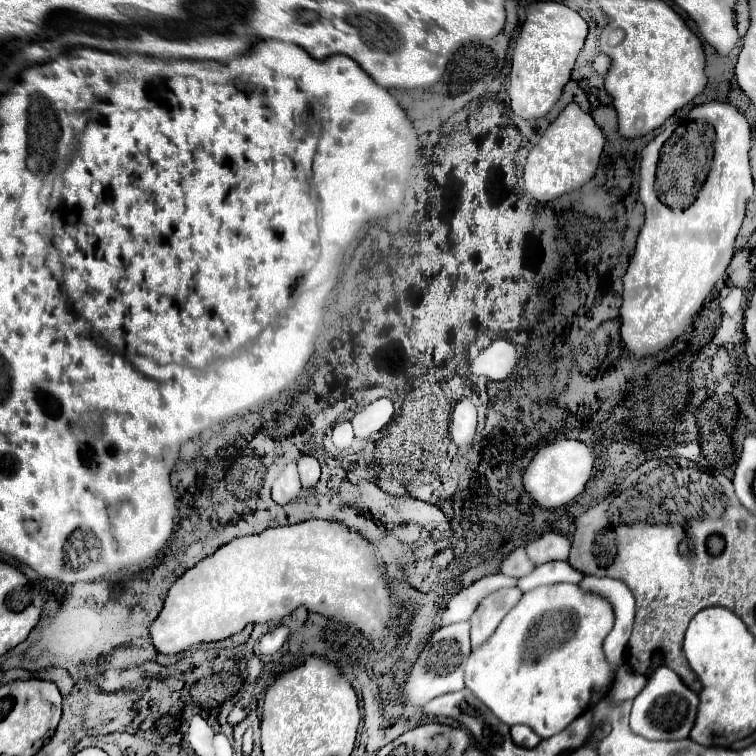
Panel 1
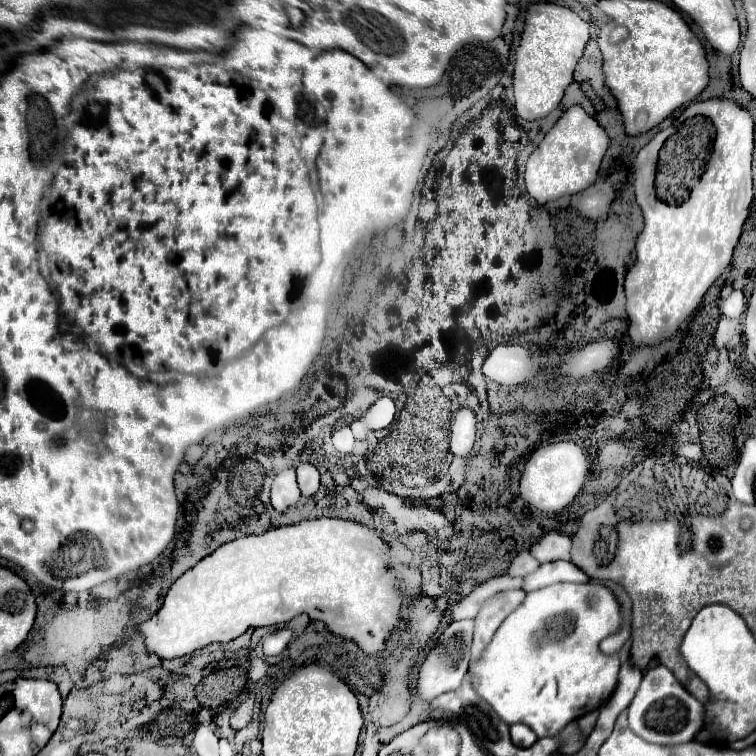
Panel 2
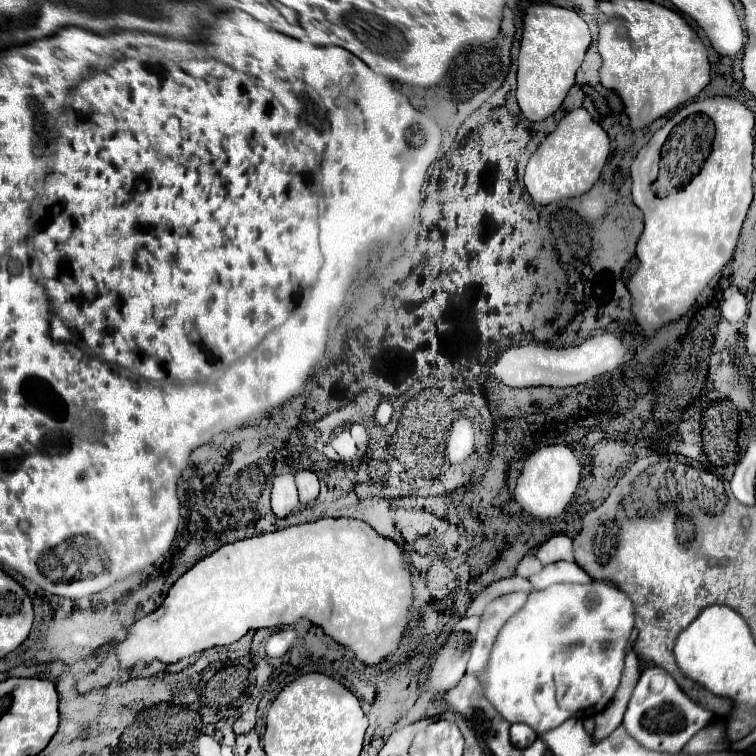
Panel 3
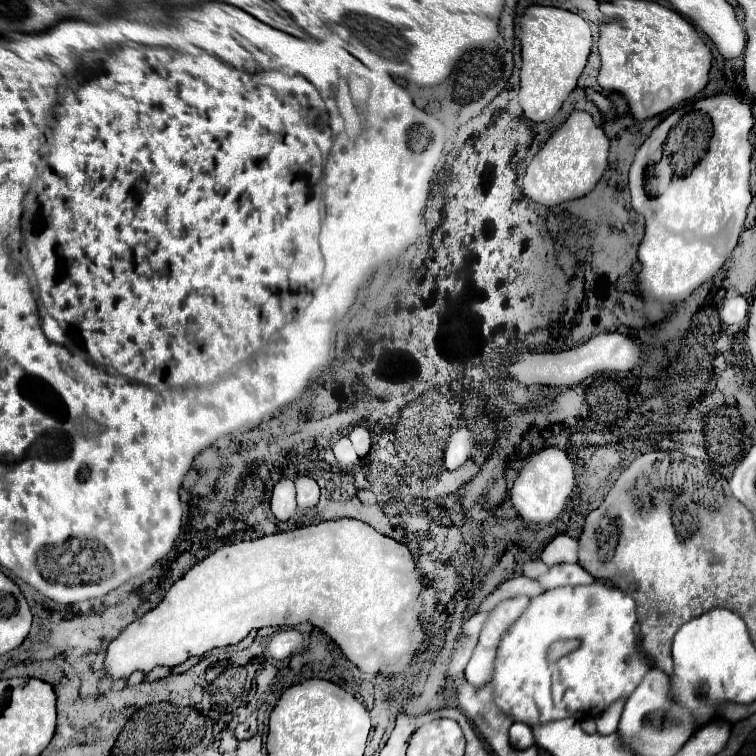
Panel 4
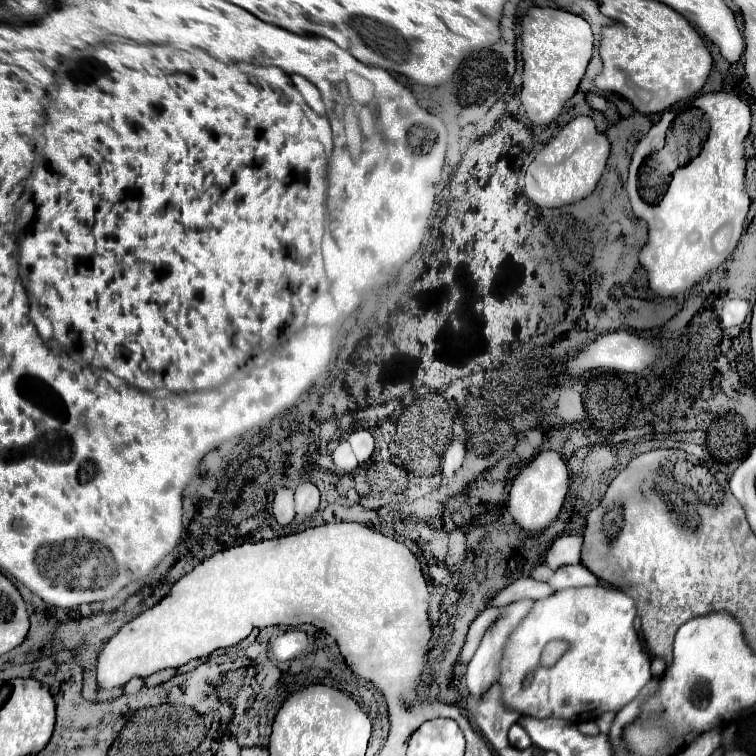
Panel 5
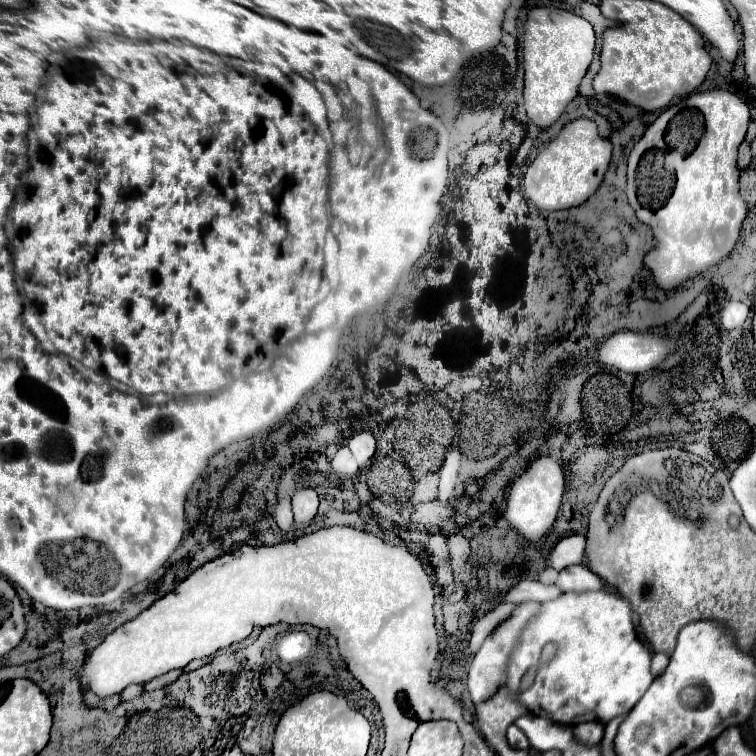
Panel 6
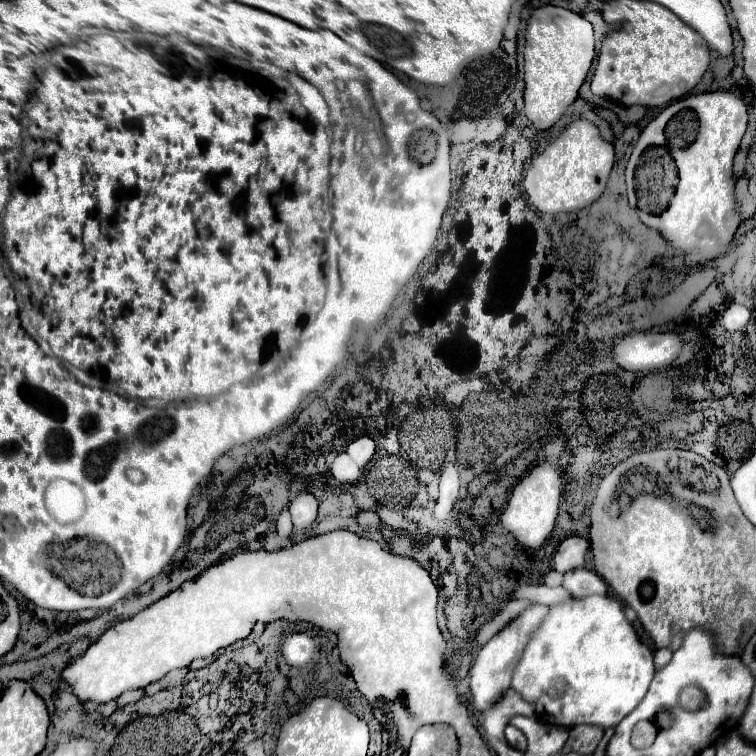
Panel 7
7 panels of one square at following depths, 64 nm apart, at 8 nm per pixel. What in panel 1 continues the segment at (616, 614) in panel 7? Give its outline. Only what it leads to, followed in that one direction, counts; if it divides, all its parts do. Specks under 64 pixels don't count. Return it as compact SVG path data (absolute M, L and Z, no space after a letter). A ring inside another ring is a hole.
M550 584L550 586L540 586L540 588L534 588L530 592L526 592L520 602L506 614L506 618L500 622L500 626L496 628L496 632L480 646L480 648L474 648L468 656L468 662L466 662L466 670L464 670L464 682L466 686L476 694L476 698L480 698L480 702L484 702L504 724L508 726L514 726L514 724L526 724L530 726L540 738L548 738L548 736L554 736L558 734L568 722L572 722L580 712L584 712L590 704L590 698L592 694L606 686L610 682L610 666L606 662L606 656L604 656L604 650L602 650L602 642L604 638L608 636L608 632L612 630L614 626L614 612L612 612L612 606L596 596L596 594L590 594L590 592L584 592L578 584Z

